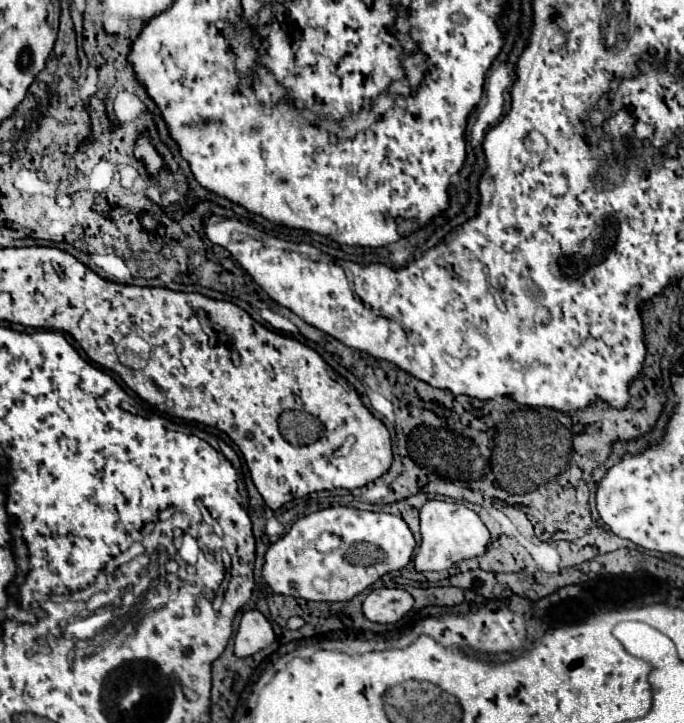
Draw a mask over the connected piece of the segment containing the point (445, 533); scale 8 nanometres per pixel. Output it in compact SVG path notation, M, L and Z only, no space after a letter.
M429 500L421 508L421 536L423 542L413 560L417 572L447 570L461 560L483 556L491 546L491 534L473 510L469 510L463 504L443 500Z

